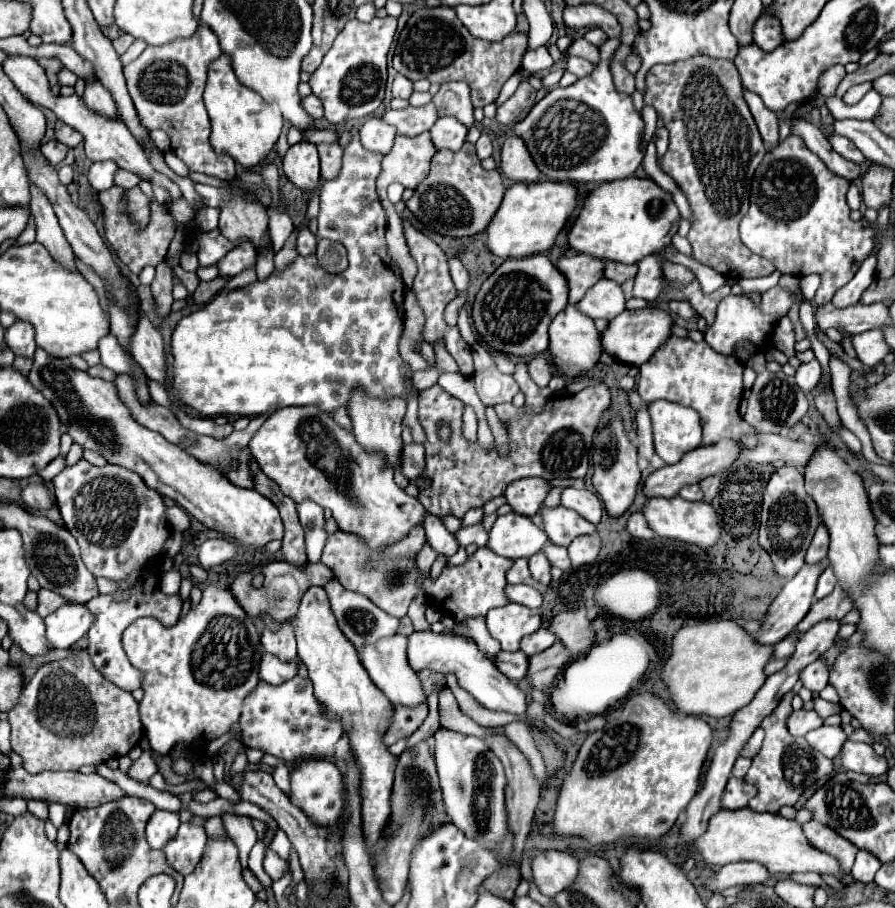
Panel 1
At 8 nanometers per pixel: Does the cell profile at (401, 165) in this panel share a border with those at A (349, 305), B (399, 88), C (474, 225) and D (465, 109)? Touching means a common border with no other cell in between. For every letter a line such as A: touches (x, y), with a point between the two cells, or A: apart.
A: touches (376, 181)
B: apart
C: touches (428, 172)
D: apart

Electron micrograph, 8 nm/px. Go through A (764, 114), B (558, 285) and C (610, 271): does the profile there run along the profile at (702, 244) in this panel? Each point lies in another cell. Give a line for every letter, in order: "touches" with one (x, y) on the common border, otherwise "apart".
A: touches (761, 137)
B: apart
C: apart

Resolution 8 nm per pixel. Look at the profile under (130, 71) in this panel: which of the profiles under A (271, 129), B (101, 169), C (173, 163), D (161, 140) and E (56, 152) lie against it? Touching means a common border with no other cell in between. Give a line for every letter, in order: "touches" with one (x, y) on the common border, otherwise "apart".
A: touches (208, 114)
B: apart
C: touches (181, 159)
D: touches (166, 133)
E: apart

